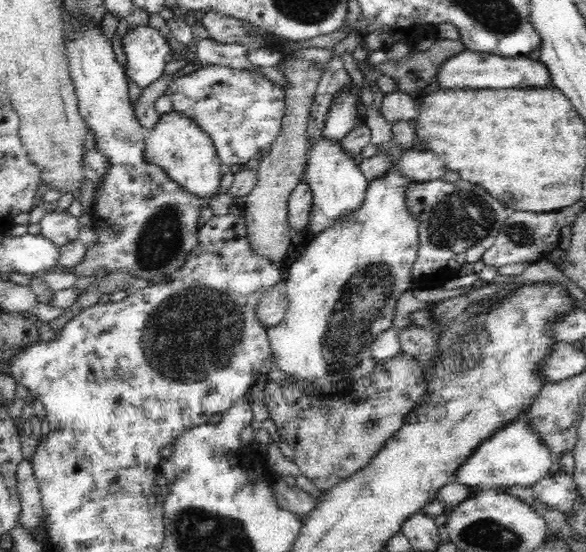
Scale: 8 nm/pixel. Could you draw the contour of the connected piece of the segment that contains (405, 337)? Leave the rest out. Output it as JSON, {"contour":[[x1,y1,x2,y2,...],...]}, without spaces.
{"contour":[[416,325,398,329,398,331,401,344,400,351,412,355,422,364,431,363,435,355,435,347,437,347,437,335,433,331]]}

